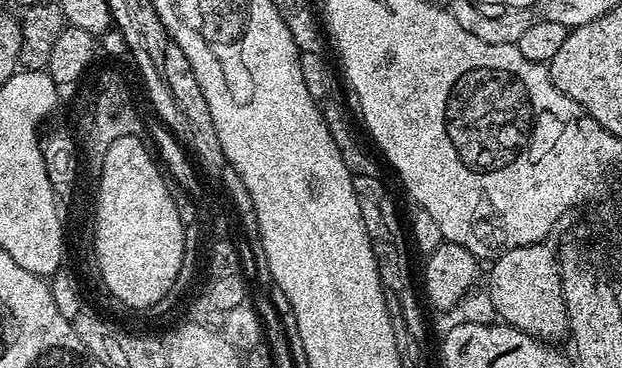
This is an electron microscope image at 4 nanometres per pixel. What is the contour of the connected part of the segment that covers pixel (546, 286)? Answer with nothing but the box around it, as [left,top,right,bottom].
[487,244,569,343]

